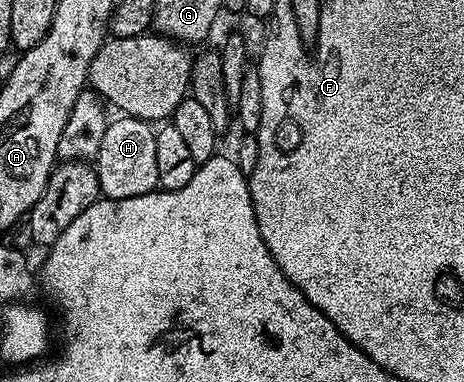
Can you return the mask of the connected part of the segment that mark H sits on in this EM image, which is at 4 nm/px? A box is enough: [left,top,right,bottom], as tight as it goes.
[92,114,158,200]

